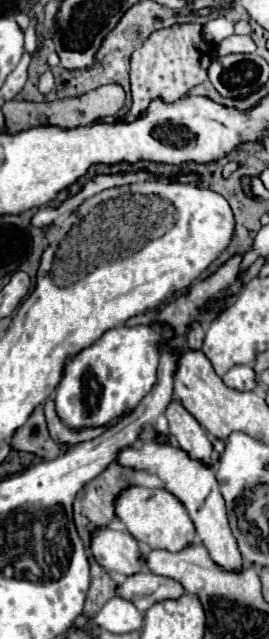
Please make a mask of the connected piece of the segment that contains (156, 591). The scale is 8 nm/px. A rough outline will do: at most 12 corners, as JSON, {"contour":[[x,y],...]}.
{"contour":[[153,572],[129,576],[117,594],[145,612],[185,594],[177,580]]}

